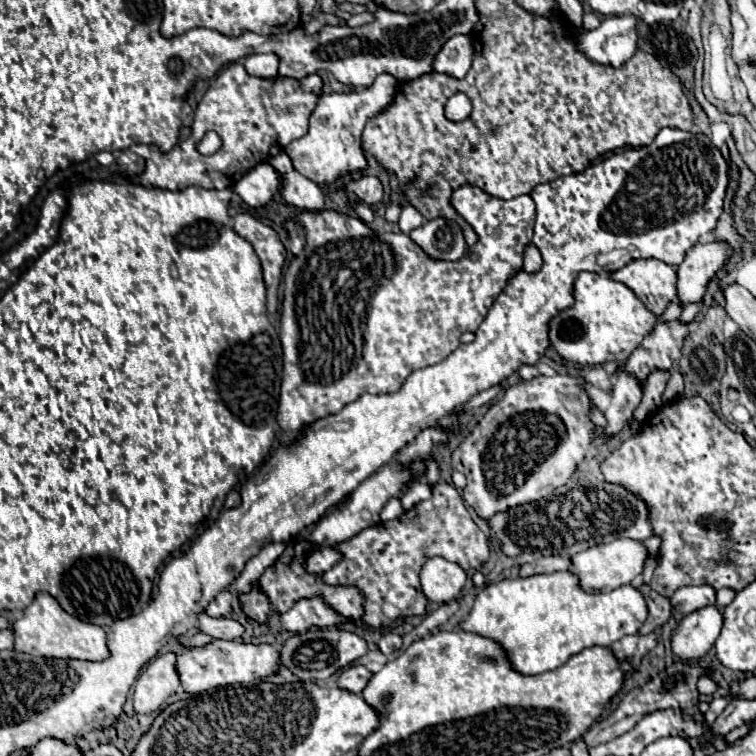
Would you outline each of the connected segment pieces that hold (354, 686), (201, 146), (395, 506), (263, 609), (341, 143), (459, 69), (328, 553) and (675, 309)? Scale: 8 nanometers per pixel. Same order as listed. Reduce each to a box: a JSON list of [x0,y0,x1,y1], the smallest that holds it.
[[338,666,370,694],[196,132,222,154],[380,498,404,522],[240,586,270,624],[286,74,398,184],[434,34,474,78],[306,548,342,574],[658,302,682,322]]

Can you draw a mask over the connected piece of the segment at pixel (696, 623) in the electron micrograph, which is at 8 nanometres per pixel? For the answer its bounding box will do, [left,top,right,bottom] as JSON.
[670,606,722,662]

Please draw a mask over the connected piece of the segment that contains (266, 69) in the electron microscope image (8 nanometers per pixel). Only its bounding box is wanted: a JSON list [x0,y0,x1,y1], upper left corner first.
[244,54,278,78]

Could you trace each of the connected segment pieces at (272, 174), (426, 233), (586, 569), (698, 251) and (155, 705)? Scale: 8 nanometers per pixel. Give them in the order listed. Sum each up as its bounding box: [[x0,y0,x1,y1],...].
[[234,162,280,208],[410,218,466,262],[572,538,648,594],[676,240,730,304],[134,652,180,714]]

